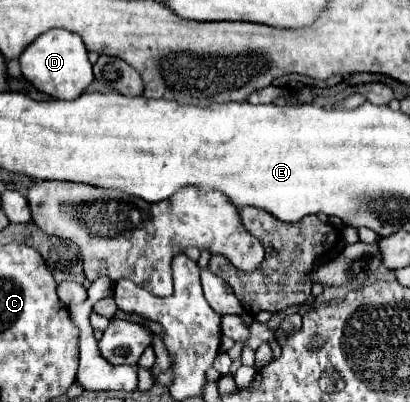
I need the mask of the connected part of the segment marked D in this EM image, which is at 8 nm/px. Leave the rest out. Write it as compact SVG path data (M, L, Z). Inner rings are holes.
M50 30L36 38L20 56L20 68L28 82L34 84L40 92L58 98L58 100L74 100L78 98L94 80L92 64L88 60L88 50L78 38L68 30Z

